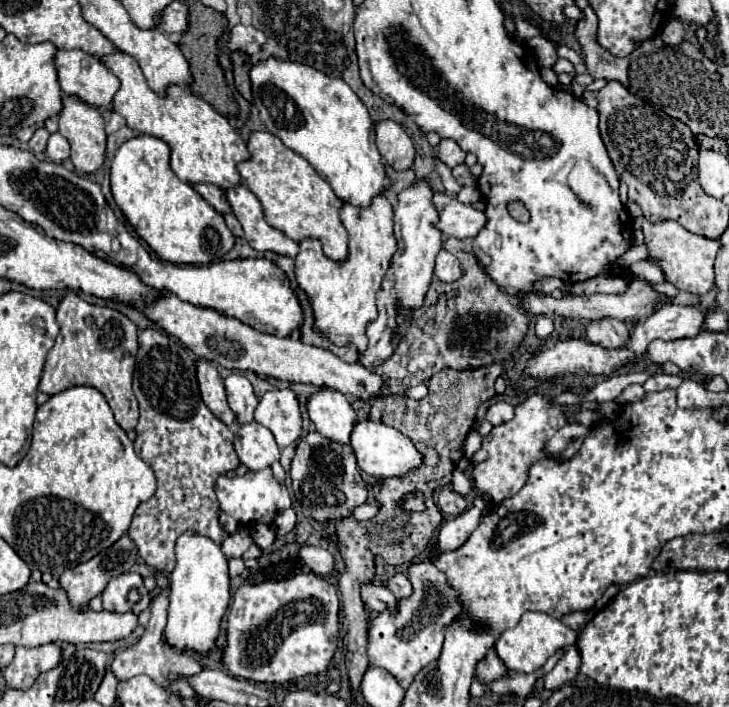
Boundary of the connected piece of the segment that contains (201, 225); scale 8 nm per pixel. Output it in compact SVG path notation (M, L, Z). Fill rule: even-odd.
M143 134L127 140L115 154L111 164L111 192L117 206L123 210L135 232L157 252L157 256L165 262L173 264L209 264L221 260L235 244L233 234L225 226L223 216L209 204L205 198L189 184L177 178L177 174L169 166L171 148L155 136Z

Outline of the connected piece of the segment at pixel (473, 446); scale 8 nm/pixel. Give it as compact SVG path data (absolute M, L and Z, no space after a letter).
M471 430L469 432L469 436L467 436L467 440L465 440L465 454L471 458L479 448L481 448L481 436L479 436L479 432L477 430Z

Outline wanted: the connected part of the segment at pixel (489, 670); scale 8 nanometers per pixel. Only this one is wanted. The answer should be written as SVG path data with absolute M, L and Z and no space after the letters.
M491 648L489 652L487 652L487 656L477 664L477 678L481 680L481 682L487 682L487 684L491 684L493 680L497 680L497 678L501 678L503 674L507 674L509 670L505 668L505 664L501 664L501 660L497 660L497 654L495 654L495 650Z

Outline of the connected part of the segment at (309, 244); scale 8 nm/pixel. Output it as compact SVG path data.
M375 196L373 204L369 208L353 208L351 204L343 204L341 208L341 220L349 232L349 258L341 264L325 258L321 250L321 242L307 238L299 246L299 254L295 258L295 276L299 288L307 294L311 308L313 308L313 328L323 334L331 344L335 346L349 346L353 344L359 354L365 352L367 348L367 336L365 328L369 322L377 318L377 292L381 290L383 278L391 266L391 258L397 252L397 240L393 234L393 208L385 196Z

